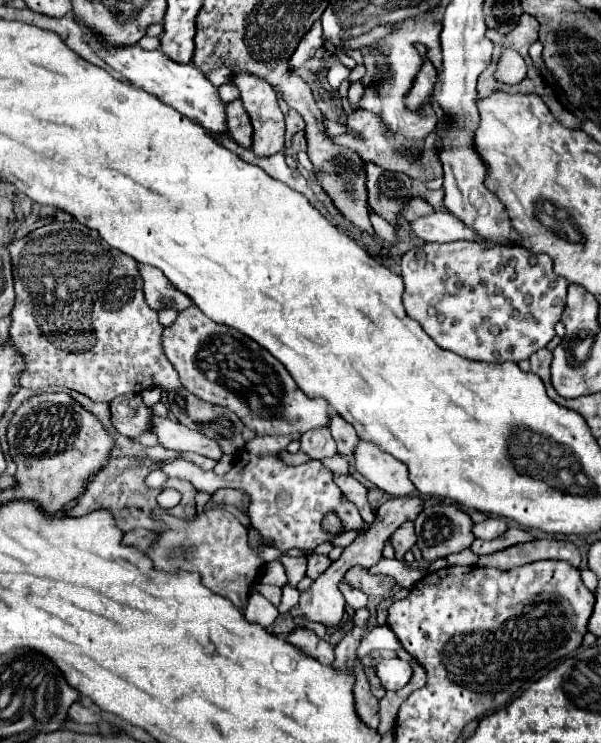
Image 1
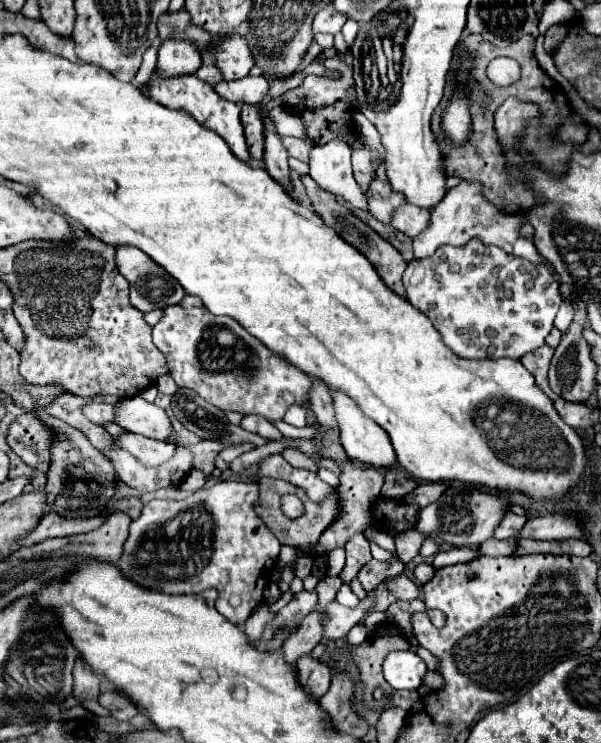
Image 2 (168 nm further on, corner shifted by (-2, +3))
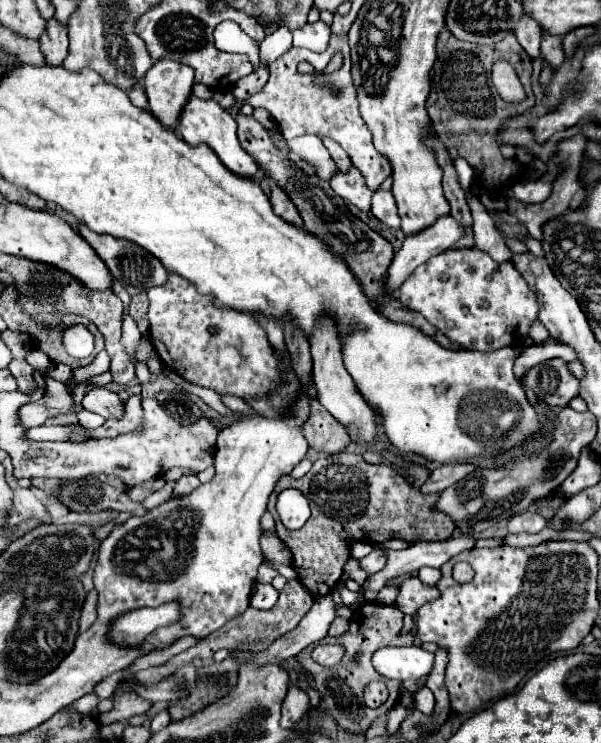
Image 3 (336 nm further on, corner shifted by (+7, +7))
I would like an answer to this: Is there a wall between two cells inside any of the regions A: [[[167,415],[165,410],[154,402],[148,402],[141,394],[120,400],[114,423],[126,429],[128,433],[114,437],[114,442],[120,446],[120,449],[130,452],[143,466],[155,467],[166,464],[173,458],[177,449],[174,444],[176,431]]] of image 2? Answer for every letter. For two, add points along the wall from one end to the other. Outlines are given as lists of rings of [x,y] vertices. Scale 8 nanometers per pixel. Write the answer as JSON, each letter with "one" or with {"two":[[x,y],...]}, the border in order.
{"A":{"two":[[128,433],[134,432],[147,437],[171,440],[173,442]]}}

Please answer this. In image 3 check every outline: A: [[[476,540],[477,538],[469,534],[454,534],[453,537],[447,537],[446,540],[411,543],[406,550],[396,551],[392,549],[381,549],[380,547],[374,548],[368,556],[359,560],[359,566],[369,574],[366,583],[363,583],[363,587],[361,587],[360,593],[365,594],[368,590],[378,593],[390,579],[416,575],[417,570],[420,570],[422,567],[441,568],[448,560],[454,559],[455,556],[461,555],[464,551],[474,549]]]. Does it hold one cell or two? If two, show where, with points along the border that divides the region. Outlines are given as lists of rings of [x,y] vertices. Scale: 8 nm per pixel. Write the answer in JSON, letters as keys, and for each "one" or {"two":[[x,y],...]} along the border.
{"A":{"two":[[385,549],[386,564],[379,571],[369,575]]}}

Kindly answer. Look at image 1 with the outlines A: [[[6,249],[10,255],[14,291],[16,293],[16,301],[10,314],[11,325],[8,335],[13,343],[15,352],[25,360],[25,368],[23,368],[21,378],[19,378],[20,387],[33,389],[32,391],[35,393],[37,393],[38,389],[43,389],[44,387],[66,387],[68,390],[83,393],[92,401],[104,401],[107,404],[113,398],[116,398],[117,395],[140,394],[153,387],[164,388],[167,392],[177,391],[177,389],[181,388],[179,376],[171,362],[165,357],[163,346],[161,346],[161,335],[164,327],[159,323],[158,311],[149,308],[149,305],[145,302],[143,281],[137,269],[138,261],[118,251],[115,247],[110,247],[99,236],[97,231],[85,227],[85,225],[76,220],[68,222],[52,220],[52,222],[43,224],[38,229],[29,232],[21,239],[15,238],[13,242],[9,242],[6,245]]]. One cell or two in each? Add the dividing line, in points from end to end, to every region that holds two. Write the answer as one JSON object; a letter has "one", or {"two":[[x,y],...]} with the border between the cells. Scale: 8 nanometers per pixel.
{"A":"one"}

